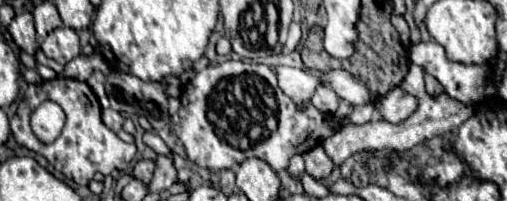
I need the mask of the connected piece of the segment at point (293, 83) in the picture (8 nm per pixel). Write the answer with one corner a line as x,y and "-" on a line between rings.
279,66
275,72
277,72
277,78
279,78
281,90
287,96
291,96
297,104
305,104
311,98
311,94
315,92
315,88
321,86
319,76
315,76
307,70

